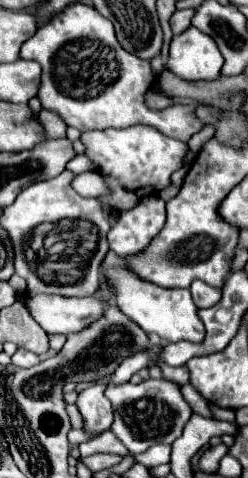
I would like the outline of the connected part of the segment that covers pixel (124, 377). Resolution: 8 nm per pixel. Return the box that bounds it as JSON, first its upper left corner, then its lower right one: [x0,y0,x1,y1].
[112,352,152,384]

